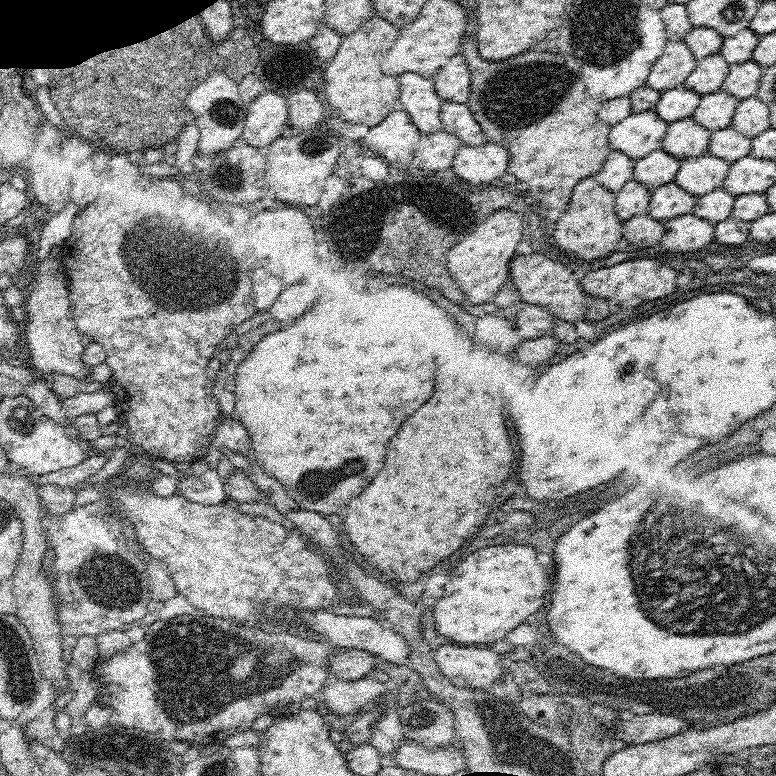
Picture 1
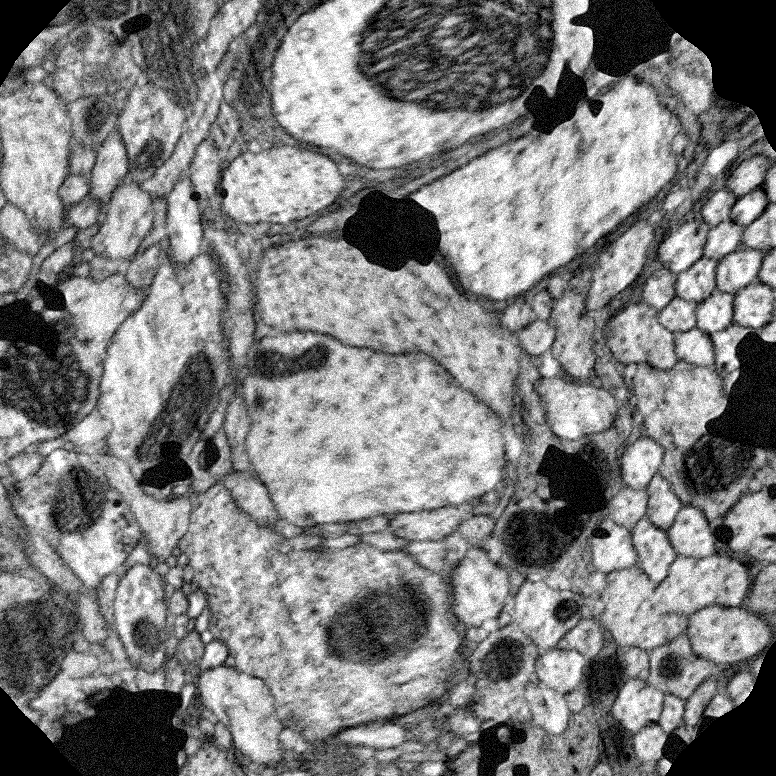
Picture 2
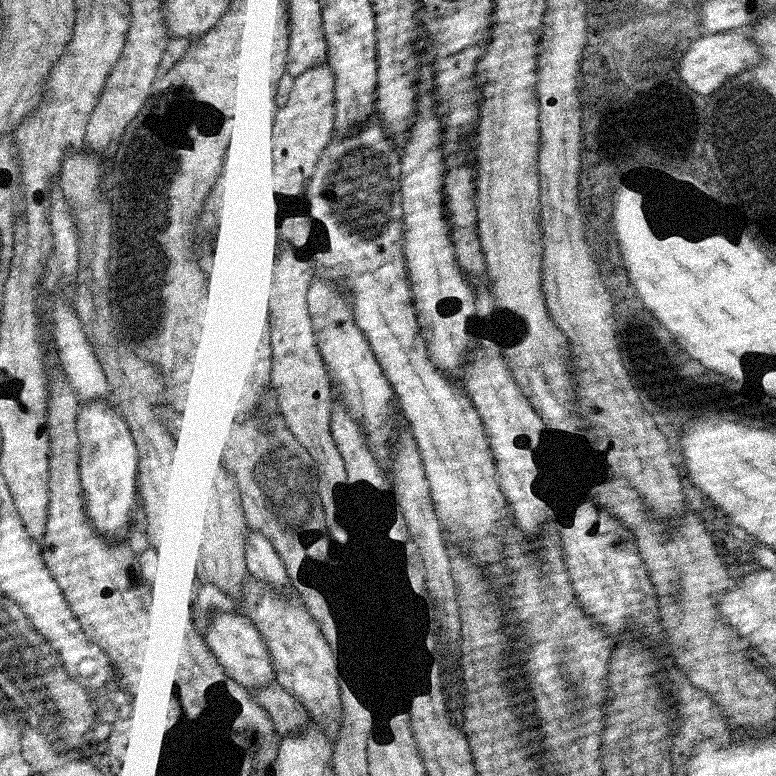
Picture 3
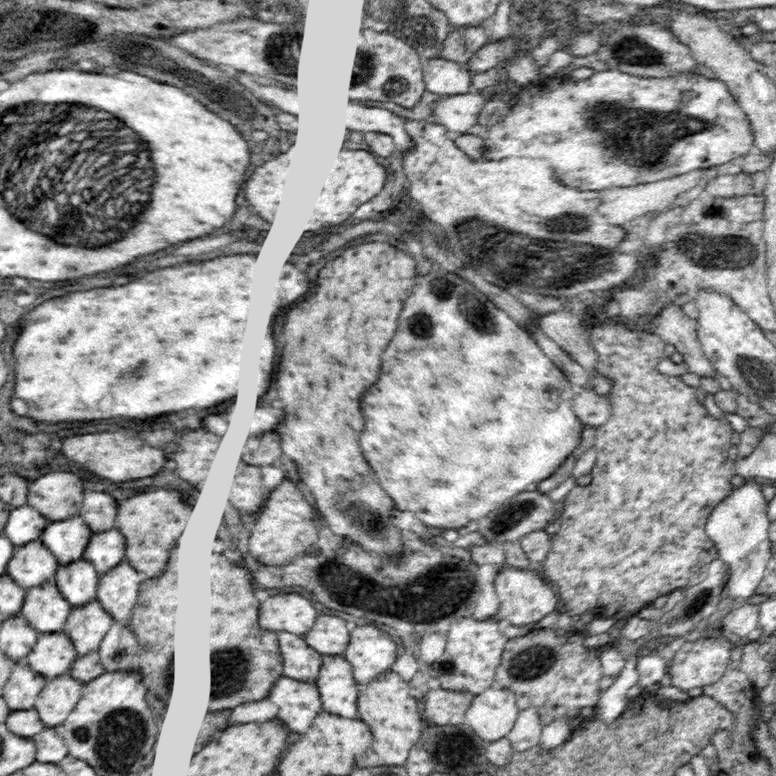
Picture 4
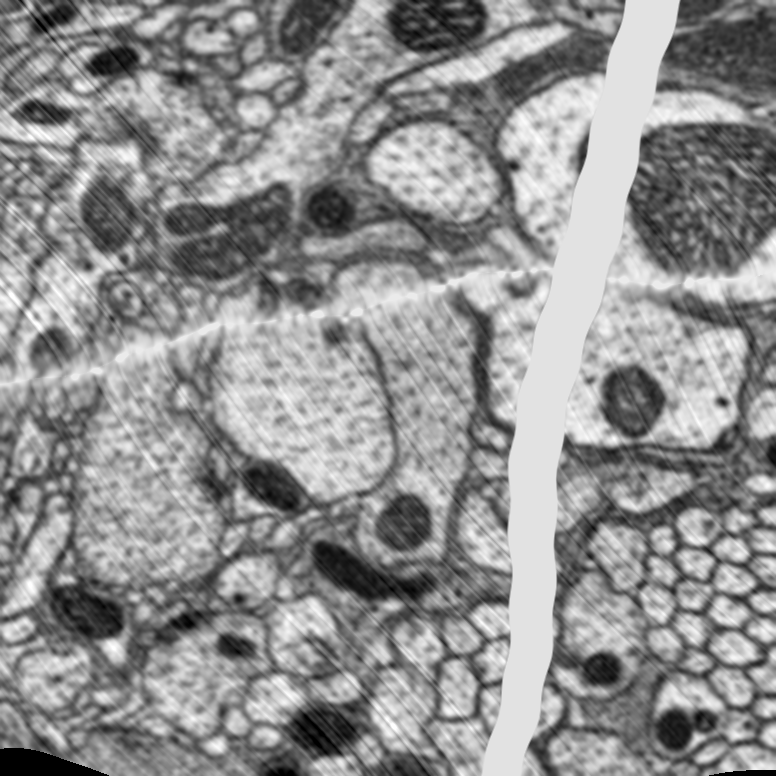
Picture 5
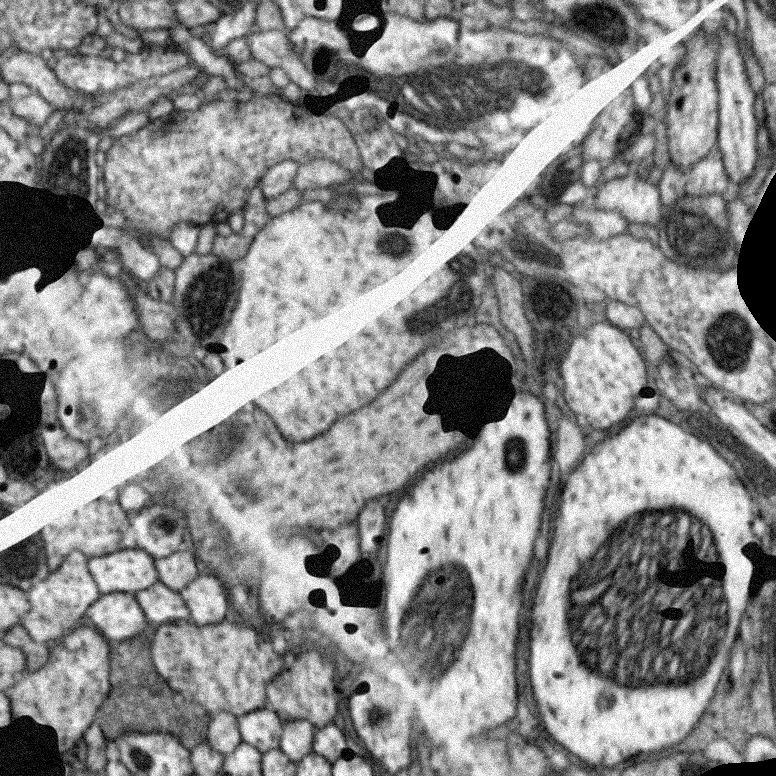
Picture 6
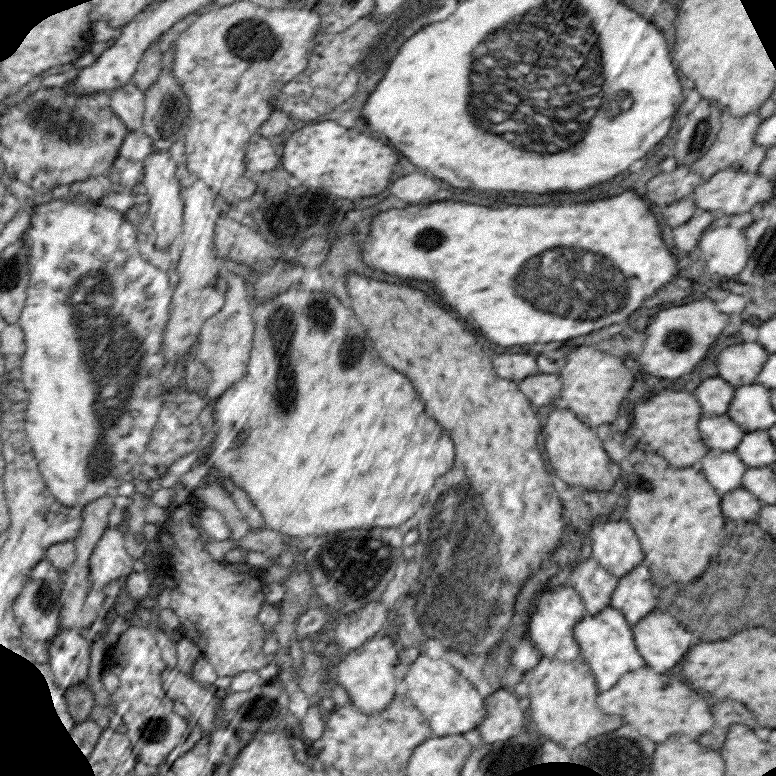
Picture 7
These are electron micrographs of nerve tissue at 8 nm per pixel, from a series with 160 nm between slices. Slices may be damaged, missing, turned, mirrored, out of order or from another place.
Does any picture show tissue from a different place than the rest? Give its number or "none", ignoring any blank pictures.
3

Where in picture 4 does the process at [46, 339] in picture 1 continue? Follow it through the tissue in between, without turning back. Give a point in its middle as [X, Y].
[737, 523]

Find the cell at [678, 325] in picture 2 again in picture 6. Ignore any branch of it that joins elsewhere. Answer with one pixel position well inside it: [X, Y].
[296, 740]

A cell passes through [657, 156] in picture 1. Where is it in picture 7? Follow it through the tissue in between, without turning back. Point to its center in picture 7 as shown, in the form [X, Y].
[755, 449]

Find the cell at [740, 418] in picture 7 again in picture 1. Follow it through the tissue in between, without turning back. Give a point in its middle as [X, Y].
[668, 200]

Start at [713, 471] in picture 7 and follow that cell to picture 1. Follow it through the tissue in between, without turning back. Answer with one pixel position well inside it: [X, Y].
[618, 168]

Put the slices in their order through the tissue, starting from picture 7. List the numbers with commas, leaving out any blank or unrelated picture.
7, 6, 5, 4, 2, 1

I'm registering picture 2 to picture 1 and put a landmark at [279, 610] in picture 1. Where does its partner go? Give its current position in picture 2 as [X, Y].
[148, 339]

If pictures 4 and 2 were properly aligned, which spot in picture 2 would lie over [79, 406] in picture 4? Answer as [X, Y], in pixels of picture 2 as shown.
[627, 201]

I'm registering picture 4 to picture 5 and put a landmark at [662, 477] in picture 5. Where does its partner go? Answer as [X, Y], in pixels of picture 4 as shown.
[90, 445]

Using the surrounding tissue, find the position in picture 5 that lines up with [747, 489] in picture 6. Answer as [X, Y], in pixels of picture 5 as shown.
[587, 77]

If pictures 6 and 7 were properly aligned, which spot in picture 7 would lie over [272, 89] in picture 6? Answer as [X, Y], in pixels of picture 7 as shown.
[130, 534]

